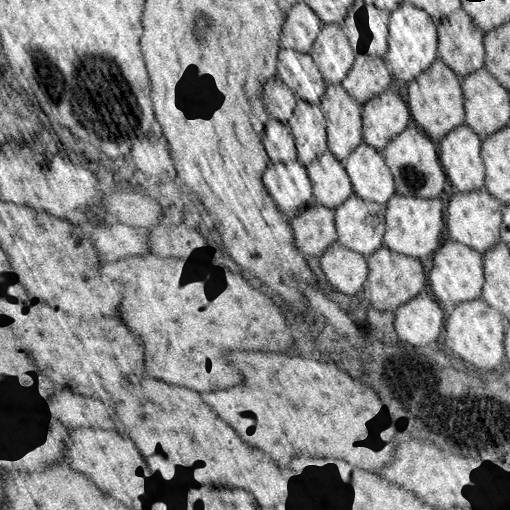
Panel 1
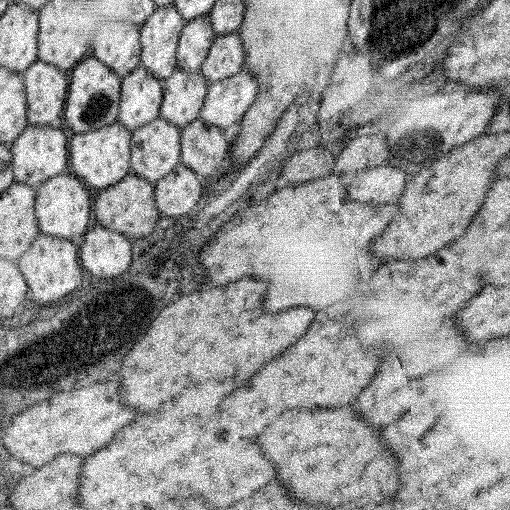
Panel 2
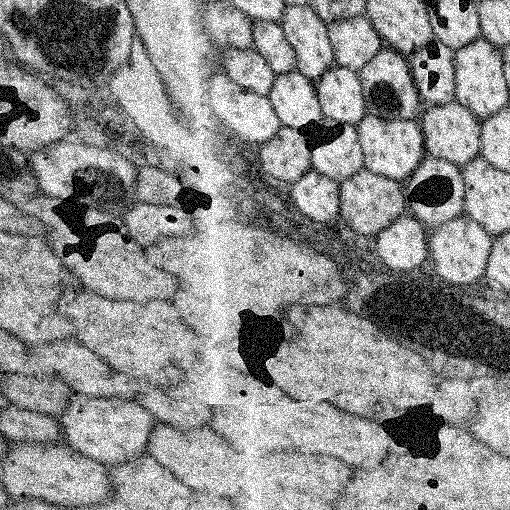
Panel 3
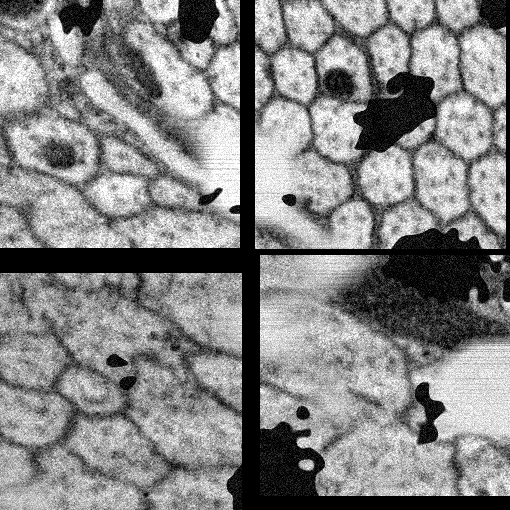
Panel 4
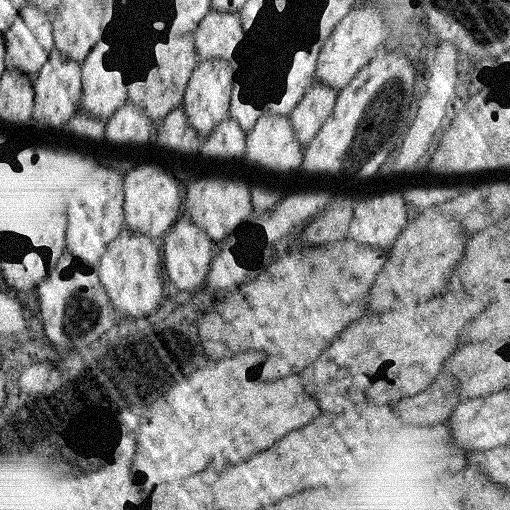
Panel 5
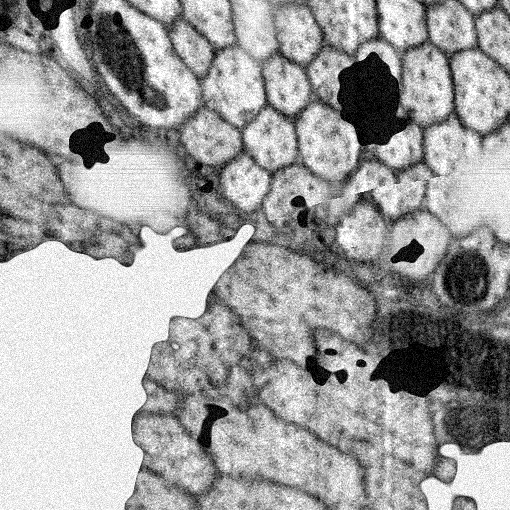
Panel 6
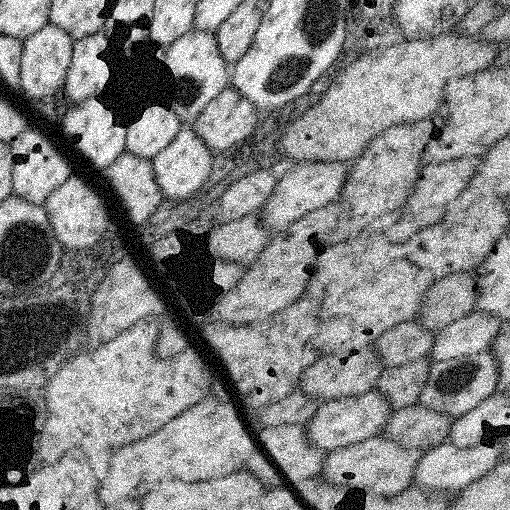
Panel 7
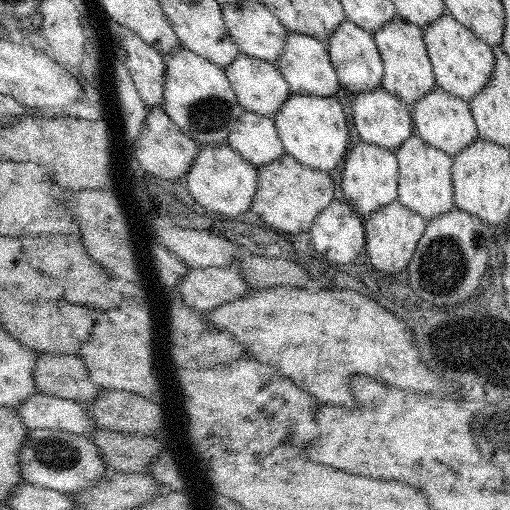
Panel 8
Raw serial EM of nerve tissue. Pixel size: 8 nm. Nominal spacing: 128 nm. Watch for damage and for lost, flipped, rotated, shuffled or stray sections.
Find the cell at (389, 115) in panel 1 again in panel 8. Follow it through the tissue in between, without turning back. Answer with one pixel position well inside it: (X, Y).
(263, 36)

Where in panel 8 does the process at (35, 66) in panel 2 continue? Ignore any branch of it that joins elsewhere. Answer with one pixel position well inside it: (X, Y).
(361, 68)

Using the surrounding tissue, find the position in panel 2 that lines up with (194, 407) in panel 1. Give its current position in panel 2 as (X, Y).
(335, 318)

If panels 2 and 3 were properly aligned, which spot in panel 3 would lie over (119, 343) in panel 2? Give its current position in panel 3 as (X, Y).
(408, 342)

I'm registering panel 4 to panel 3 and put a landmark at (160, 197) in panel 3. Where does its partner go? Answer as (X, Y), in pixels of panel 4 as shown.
(103, 159)

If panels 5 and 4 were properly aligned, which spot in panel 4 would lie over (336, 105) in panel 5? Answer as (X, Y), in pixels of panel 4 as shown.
(160, 32)

